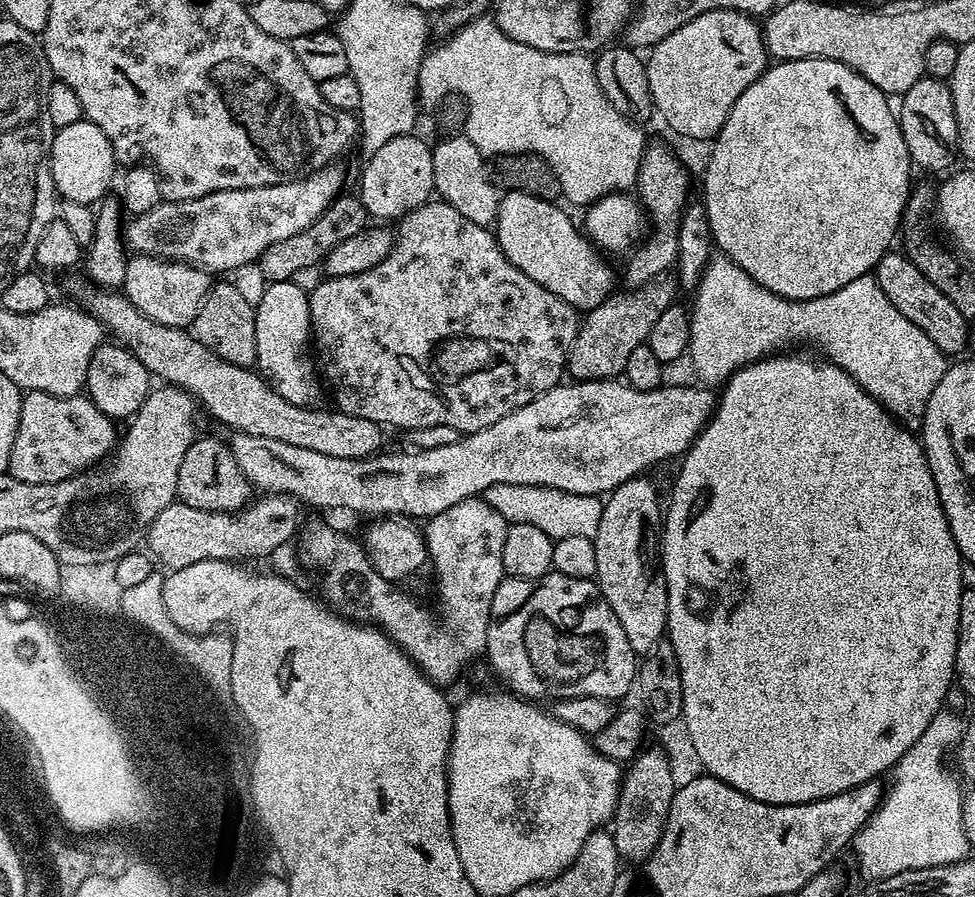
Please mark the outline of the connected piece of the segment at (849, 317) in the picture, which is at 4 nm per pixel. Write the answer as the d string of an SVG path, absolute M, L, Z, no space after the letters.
M716 254L704 265L704 273L701 274L700 281L696 283L694 295L696 295L696 301L690 304L692 321L690 322L690 342L688 343L686 356L689 361L692 359L692 368L696 371L697 378L700 379L697 381L704 386L723 385L739 368L744 368L747 364L753 364L755 360L763 360L765 356L779 353L781 350L791 349L788 348L791 344L813 344L814 347L821 348L824 351L821 353L831 360L833 364L838 365L842 370L846 370L846 374L850 374L854 378L854 382L858 386L862 386L862 390L869 392L891 416L896 417L901 422L909 422L908 420L920 422L924 418L926 402L930 402L930 394L934 394L934 386L938 386L938 382L942 382L942 374L950 366L949 357L945 356L942 350L938 350L938 346L934 346L934 342L930 342L930 338L926 338L926 334L922 330L918 330L918 326L914 326L914 322L902 318L902 314L898 314L898 310L894 310L890 298L886 298L886 294L882 294L875 275L872 274L862 278L854 278L854 282L846 282L846 286L842 286L842 290L834 290L834 294L822 294L822 298L787 300L770 290L766 290L766 286L754 282L754 278L750 278L750 274L746 274L746 270L742 270L742 266L738 266L728 256Z

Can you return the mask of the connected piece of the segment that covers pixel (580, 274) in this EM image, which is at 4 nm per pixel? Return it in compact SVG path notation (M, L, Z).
M505 191L500 197L494 235L502 254L506 254L508 261L518 266L526 278L534 278L538 286L550 290L550 294L562 298L571 308L587 314L607 296L613 295L612 268L600 257L601 249L560 206L525 192Z

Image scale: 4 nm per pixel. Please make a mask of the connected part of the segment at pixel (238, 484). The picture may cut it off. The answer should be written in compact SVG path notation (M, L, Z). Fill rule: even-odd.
M197 437L182 458L178 472L177 499L194 509L211 512L236 512L247 507L252 498L252 487L233 456L231 447L216 438Z

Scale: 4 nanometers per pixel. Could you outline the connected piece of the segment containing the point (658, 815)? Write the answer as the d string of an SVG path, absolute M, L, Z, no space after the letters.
M650 748L641 751L627 765L620 782L616 812L610 821L614 846L624 862L646 862L654 854L666 826L666 814L670 814L670 802L678 787L678 779L672 773L672 764L668 761L667 754L660 748Z

